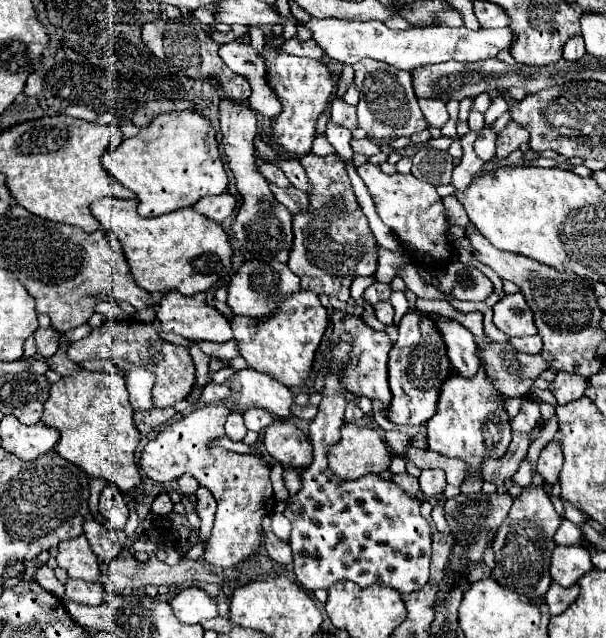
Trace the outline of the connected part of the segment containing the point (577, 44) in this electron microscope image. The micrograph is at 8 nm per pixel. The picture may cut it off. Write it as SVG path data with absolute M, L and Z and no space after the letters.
M580 34L572 36L572 38L564 44L564 58L566 58L566 60L580 60L584 54L586 54L586 48L584 48L584 40L582 40Z

